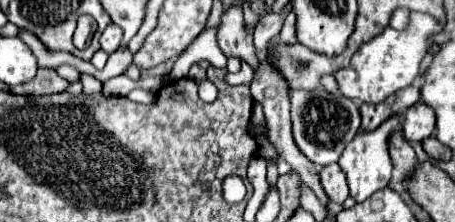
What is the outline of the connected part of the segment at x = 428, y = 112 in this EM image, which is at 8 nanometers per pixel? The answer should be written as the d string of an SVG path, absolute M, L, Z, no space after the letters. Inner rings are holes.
M423 101L415 103L405 113L403 135L407 141L423 141L435 131L435 111Z

